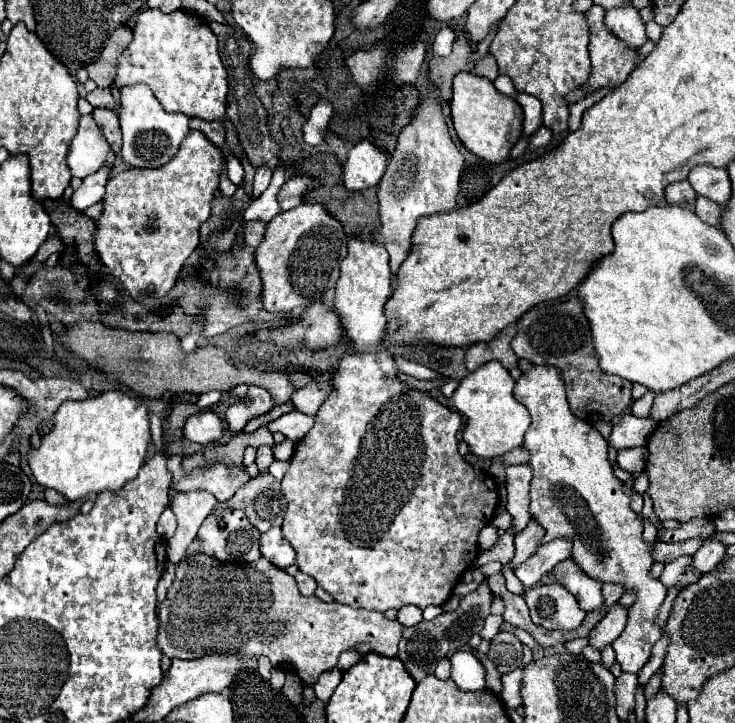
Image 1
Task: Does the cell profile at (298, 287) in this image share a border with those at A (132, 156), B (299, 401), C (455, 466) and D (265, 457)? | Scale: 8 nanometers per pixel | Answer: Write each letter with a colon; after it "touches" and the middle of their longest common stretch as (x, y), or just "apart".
A: apart
B: apart
C: touches (340, 264)
D: apart

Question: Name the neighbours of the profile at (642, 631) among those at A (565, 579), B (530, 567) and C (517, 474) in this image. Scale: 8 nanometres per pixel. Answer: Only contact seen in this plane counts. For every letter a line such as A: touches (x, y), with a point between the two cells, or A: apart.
A: touches (585, 572)
B: touches (567, 537)
C: touches (530, 489)

